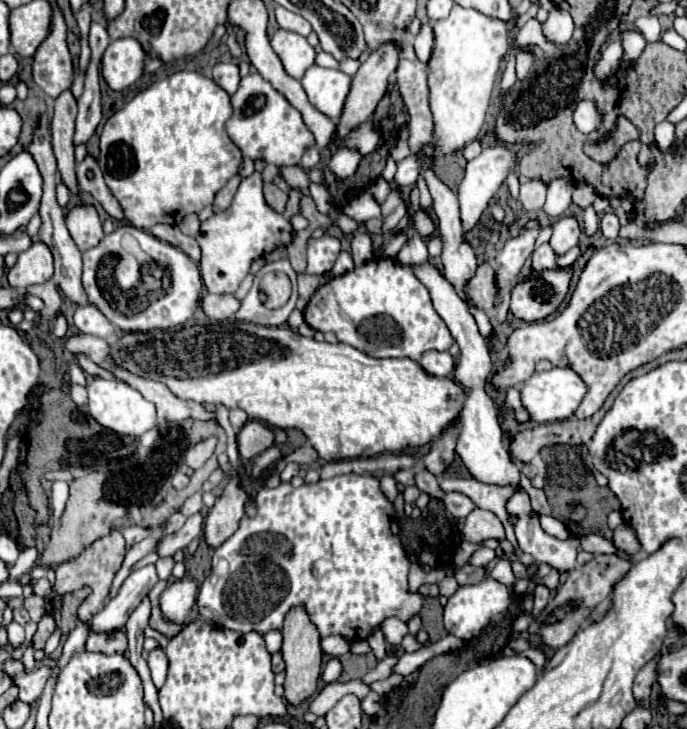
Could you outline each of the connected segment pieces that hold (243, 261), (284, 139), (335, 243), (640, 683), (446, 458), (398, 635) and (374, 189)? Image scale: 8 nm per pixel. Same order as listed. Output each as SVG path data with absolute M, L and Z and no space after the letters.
M254 172L250 178L244 178L232 206L224 212L218 212L210 216L206 222L202 222L196 242L202 250L200 258L200 272L202 282L208 288L208 292L214 294L232 294L240 286L240 282L246 278L250 270L250 262L256 258L262 258L266 252L272 252L280 246L288 246L294 238L294 230L290 226L290 216L300 214L300 192L292 190L290 200L284 214L276 214L262 196L262 178L258 172Z
M250 72L240 80L236 94L230 96L232 116L226 122L226 132L240 148L242 156L264 160L276 166L296 166L308 148L316 146L314 134L302 120L302 114L266 82L258 72Z
M334 236L308 238L308 262L306 274L326 274L332 270L340 252L340 240Z
M656 654L652 658L652 662L648 662L634 680L634 698L636 700L648 700L652 694L652 684L656 680L656 662L660 662L660 654Z
M460 424L448 428L442 432L442 436L434 442L430 454L424 458L424 466L432 474L442 474L454 460L454 448L456 448L456 436L458 436Z
M388 618L382 624L382 634L390 646L398 646L402 642L402 638L408 634L408 626L398 618Z
M378 178L378 180L370 186L370 192L374 194L374 198L376 198L378 202L382 202L382 200L388 196L388 192L390 192L390 184L388 184L384 178Z

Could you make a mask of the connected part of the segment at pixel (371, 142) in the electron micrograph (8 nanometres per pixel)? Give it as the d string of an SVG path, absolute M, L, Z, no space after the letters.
M366 122L358 130L350 132L350 136L344 138L344 146L356 148L360 154L370 154L378 146L378 132L374 130L372 122Z

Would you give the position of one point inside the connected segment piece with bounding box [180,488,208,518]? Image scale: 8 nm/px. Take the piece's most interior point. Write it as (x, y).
(194, 504)

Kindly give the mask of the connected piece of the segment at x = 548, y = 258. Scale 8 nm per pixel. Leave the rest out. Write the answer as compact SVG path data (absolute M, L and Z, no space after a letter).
M548 242L540 244L534 254L532 254L532 266L536 270L544 270L544 268L554 268L556 266L556 252L552 250L552 246Z

